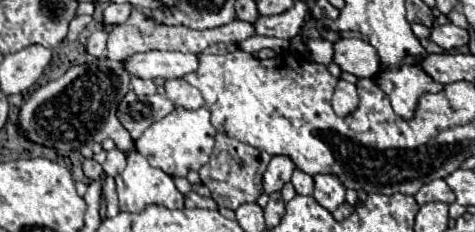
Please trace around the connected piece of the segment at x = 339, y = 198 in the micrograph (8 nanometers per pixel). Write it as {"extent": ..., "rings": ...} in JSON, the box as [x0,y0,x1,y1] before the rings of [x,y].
{"extent":[313,174,345,212],"rings":[[[317,174],[315,176],[313,198],[323,208],[333,212],[339,204],[345,202],[345,186],[341,184],[341,180],[335,174]]]}

